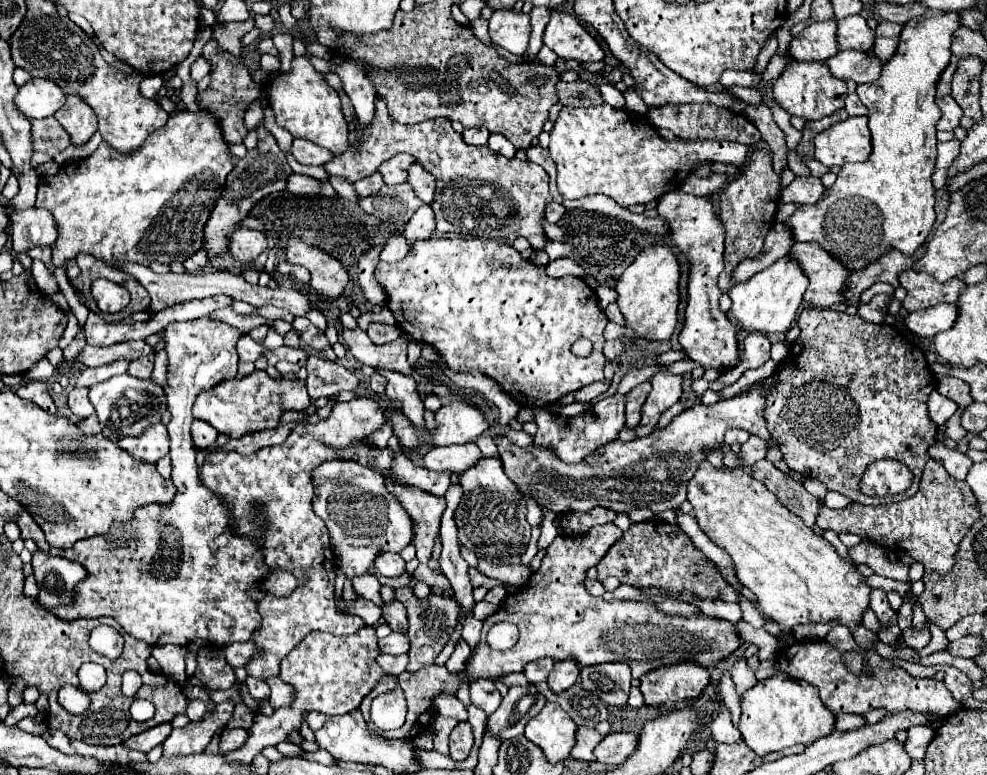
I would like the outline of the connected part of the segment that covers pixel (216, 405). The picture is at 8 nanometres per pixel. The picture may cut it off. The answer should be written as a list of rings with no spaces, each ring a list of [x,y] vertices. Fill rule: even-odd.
[[[254,371],[252,375],[244,379],[232,379],[224,381],[210,391],[202,391],[192,407],[194,419],[210,423],[218,433],[232,435],[232,439],[238,439],[246,433],[262,431],[262,429],[274,429],[278,427],[280,415],[284,411],[302,411],[310,406],[310,397],[306,389],[306,383],[300,379],[280,379],[274,381],[266,375],[266,371]]]

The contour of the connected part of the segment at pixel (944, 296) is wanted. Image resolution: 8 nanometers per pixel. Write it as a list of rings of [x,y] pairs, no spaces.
[[[914,269],[902,271],[898,275],[898,281],[906,289],[906,299],[902,301],[902,305],[908,309],[908,313],[940,303],[956,303],[958,293],[964,287],[964,281],[958,277],[946,283],[938,283],[930,275],[918,273]]]

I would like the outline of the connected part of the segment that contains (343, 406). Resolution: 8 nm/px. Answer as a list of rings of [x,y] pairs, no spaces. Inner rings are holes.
[[[356,397],[348,403],[336,403],[332,407],[328,419],[322,419],[316,425],[296,423],[294,431],[290,433],[290,437],[286,439],[284,445],[262,447],[252,455],[240,455],[240,453],[234,453],[234,451],[232,453],[216,451],[216,453],[212,453],[212,459],[206,459],[206,463],[199,467],[199,477],[202,483],[208,489],[212,489],[214,493],[224,493],[226,505],[234,515],[234,531],[240,533],[240,535],[262,537],[262,553],[266,557],[266,563],[268,563],[270,571],[274,573],[278,569],[288,569],[298,579],[298,589],[290,597],[266,595],[258,603],[258,611],[262,615],[262,625],[254,633],[252,641],[256,641],[258,647],[262,647],[262,655],[256,655],[246,665],[246,671],[252,677],[256,677],[256,679],[276,677],[278,675],[278,663],[282,661],[282,657],[286,657],[310,631],[322,631],[334,635],[352,635],[366,625],[357,615],[347,614],[347,616],[344,616],[336,611],[336,603],[334,603],[334,563],[332,563],[332,557],[330,557],[332,547],[330,547],[330,537],[328,537],[324,521],[312,511],[314,487],[312,487],[310,471],[314,467],[318,467],[320,463],[338,457],[338,451],[334,451],[334,445],[346,447],[346,443],[362,441],[368,435],[372,435],[376,429],[380,429],[384,423],[386,423],[384,411],[374,399]],[[258,503],[264,505],[264,511],[260,513],[260,517],[258,517],[258,509],[256,509]],[[262,525],[266,525],[268,531],[260,531]]]

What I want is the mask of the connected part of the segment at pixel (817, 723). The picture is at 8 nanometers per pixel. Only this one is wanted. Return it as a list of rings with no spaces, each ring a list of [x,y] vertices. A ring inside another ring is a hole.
[[[776,673],[742,695],[742,717],[738,729],[746,745],[758,757],[764,757],[772,751],[782,751],[798,743],[812,745],[834,731],[834,719],[834,713],[824,707],[814,685],[798,683],[788,675]]]

